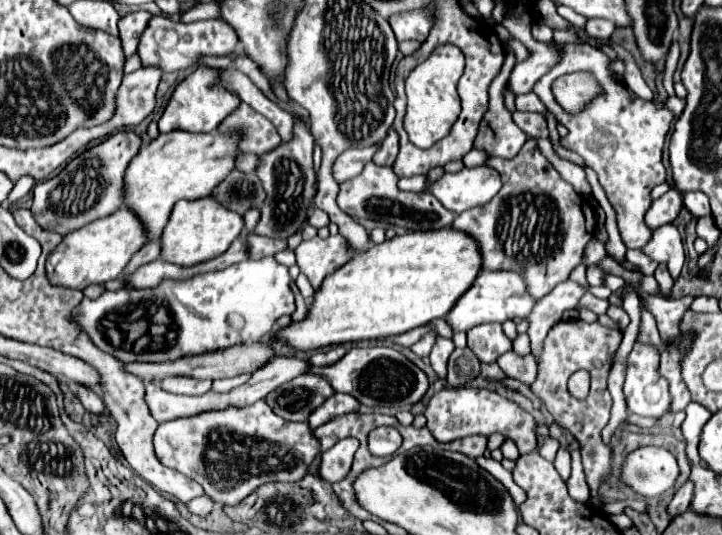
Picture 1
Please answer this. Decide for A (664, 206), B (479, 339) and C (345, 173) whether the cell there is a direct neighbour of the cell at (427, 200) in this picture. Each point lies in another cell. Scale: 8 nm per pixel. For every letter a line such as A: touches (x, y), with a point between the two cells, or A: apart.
A: apart
B: apart
C: touches (357, 174)

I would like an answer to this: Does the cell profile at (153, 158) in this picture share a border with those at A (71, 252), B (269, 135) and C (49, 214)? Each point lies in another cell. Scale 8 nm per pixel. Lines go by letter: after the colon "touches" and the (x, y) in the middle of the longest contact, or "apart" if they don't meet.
A: touches (139, 219)
B: touches (232, 132)
C: touches (125, 172)

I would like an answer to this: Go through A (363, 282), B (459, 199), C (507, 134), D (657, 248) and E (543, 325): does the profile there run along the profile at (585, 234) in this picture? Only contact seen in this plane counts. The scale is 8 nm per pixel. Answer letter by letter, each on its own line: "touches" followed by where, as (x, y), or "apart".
A: touches (475, 239)
B: touches (492, 197)
C: touches (514, 155)
D: apart
E: touches (552, 289)

